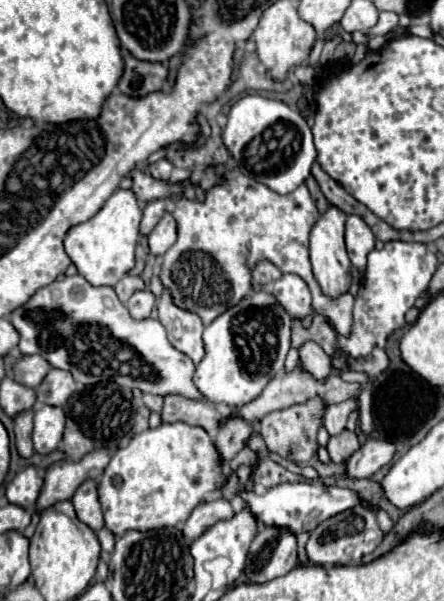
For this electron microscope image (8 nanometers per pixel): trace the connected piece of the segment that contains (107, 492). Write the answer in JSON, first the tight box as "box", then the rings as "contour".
{"box":[97,422,225,538],"contour":[[[185,422],[149,428],[111,456],[97,484],[105,528],[117,538],[127,530],[147,532],[153,528],[179,526],[189,518],[191,510],[201,504],[203,496],[217,492],[223,482],[225,466],[203,428]]]}

